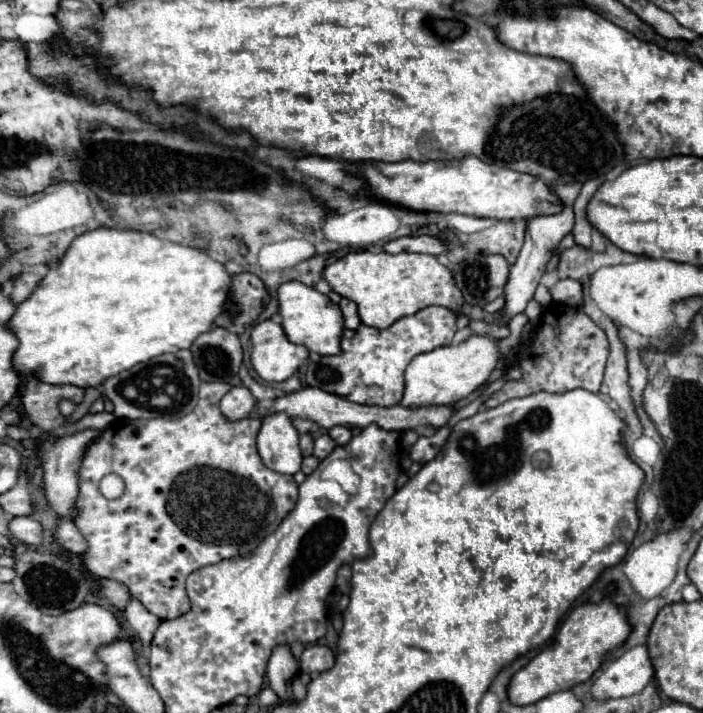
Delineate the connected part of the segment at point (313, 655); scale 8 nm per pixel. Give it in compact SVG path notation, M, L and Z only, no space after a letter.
M306 646L300 656L300 670L306 674L318 674L334 666L334 654L330 648Z

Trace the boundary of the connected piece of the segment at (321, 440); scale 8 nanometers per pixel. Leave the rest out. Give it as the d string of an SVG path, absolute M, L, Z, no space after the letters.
M320 434L320 436L316 436L314 456L318 456L320 460L324 460L334 448L336 448L336 442L330 438L330 434Z

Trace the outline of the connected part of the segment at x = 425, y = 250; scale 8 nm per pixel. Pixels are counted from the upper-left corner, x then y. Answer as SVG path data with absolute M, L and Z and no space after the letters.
M404 236L404 238L396 238L390 240L382 246L384 252L390 254L398 254L398 252L418 252L418 254L432 254L438 256L442 252L446 252L446 246L442 240L434 238L434 236Z

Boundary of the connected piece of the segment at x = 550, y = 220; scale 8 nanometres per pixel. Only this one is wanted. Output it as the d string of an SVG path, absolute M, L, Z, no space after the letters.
M550 184L552 190L558 194L558 198L562 200L564 204L564 210L560 214L554 214L554 216L538 216L538 218L532 218L528 220L528 228L526 228L526 242L520 250L520 256L516 260L514 266L510 266L510 276L508 276L508 282L504 286L504 308L500 310L502 314L502 320L504 322L510 322L516 314L522 314L526 304L532 300L534 296L534 290L536 286L540 284L540 278L546 270L546 264L550 260L550 256L554 254L554 248L558 246L558 242L572 230L574 226L574 214L572 214L572 204L580 192L580 186L582 184Z

